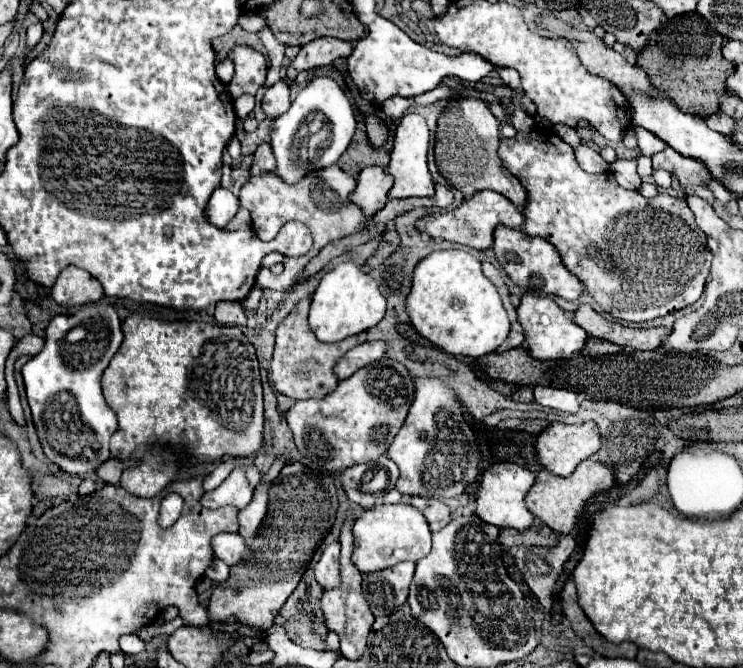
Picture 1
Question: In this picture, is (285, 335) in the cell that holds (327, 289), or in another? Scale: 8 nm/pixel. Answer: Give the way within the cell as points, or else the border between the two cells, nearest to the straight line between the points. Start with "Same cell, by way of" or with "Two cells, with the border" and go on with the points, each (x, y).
Two cells, with the border (311, 297), (308, 324), (319, 341), (336, 343), (349, 337), (357, 336)

